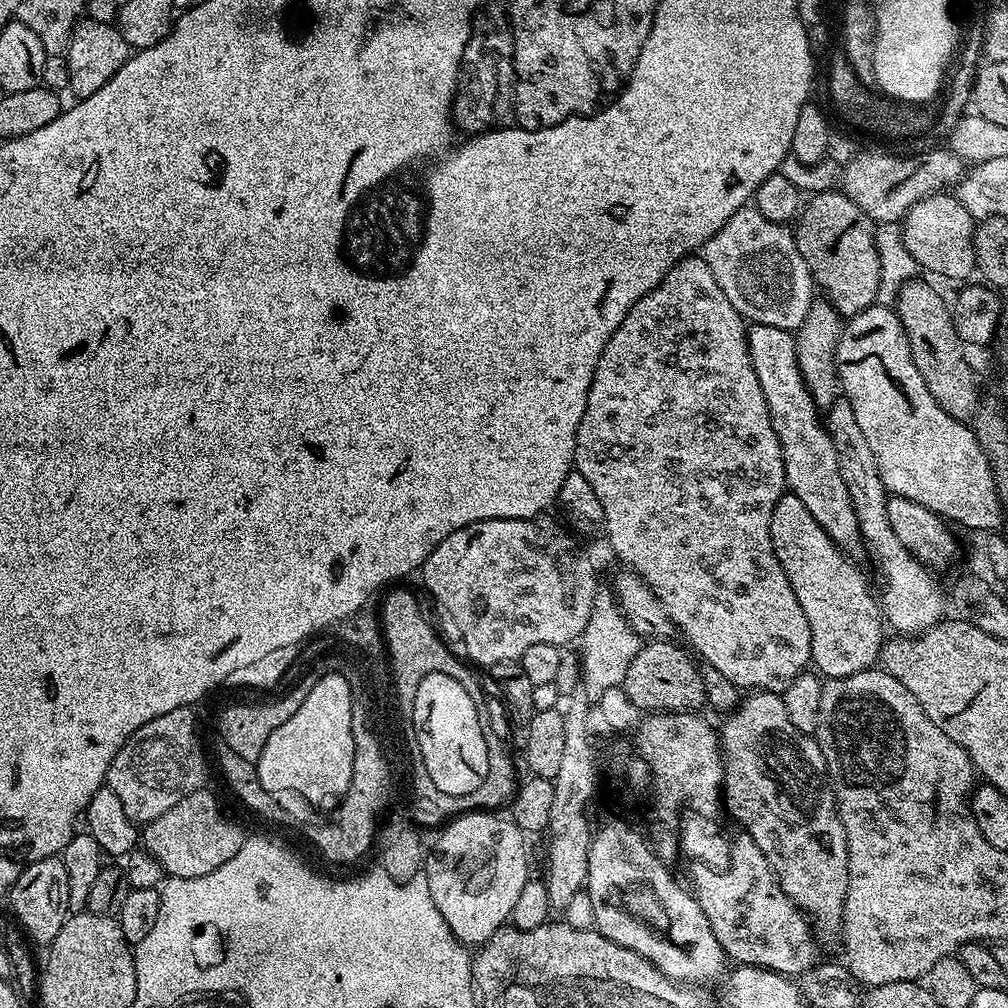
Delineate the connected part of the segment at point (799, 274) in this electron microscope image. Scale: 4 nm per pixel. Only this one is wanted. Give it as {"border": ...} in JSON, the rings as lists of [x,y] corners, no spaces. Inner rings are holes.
{"border":[[[745,206],[736,211],[734,218],[730,218],[730,222],[726,222],[726,226],[722,226],[714,238],[705,242],[702,255],[706,266],[710,266],[710,274],[714,274],[714,282],[722,286],[722,294],[730,298],[730,306],[734,306],[734,310],[738,310],[745,321],[778,326],[790,333],[795,333],[802,326],[814,299],[814,285],[802,254],[798,254],[791,227],[766,218],[766,214],[762,214],[755,206]]]}

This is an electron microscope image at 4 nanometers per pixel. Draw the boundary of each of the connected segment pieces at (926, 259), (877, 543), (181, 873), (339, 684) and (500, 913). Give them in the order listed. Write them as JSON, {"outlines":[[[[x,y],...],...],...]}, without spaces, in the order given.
{"outlines":[[[[947,191],[935,192],[932,196],[922,198],[904,215],[902,221],[904,245],[921,269],[933,272],[936,276],[945,276],[948,280],[964,280],[976,272],[976,251],[974,234],[976,224],[972,216]]],[[[837,396],[836,401],[826,409],[826,427],[834,442],[842,482],[846,482],[846,490],[850,490],[854,514],[858,514],[858,526],[864,538],[864,548],[872,555],[876,572],[880,575],[878,603],[883,619],[887,627],[896,634],[915,636],[927,632],[945,619],[945,589],[940,589],[939,582],[932,577],[935,575],[928,567],[914,554],[910,554],[910,550],[906,550],[902,542],[898,542],[898,534],[894,534],[890,514],[886,514],[890,493],[882,486],[878,462],[874,462],[874,453],[870,451],[862,429],[858,427],[854,418],[854,406],[850,406],[847,396]]],[[[208,790],[191,792],[178,806],[166,810],[162,818],[154,818],[142,828],[142,848],[154,857],[167,873],[169,877],[177,876],[178,878],[202,878],[202,874],[210,874],[210,870],[218,870],[222,862],[230,862],[234,854],[244,844],[246,832],[243,832],[226,813],[220,809],[220,804],[214,797],[208,793]]],[[[328,673],[315,683],[302,706],[274,734],[270,735],[255,762],[261,786],[273,794],[293,793],[305,805],[335,809],[347,792],[354,769],[354,734],[351,733],[351,710],[354,693],[347,680]]],[[[488,810],[469,812],[457,816],[439,829],[432,849],[427,849],[422,871],[426,886],[430,886],[430,898],[438,906],[438,914],[446,918],[446,926],[455,934],[457,940],[465,946],[479,946],[511,921],[514,902],[522,886],[530,878],[528,872],[528,848],[524,845],[525,833],[520,831],[511,819],[500,817]]]]}

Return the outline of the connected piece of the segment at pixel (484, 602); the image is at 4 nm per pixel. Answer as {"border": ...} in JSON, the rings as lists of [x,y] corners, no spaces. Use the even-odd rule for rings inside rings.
{"border":[[[548,518],[479,520],[454,530],[426,558],[422,569],[424,584],[456,623],[460,640],[468,651],[467,659],[473,665],[516,662],[538,642],[568,646],[564,644],[579,641],[584,635],[598,591],[596,568],[576,545],[577,537],[563,523],[544,519]]]}

